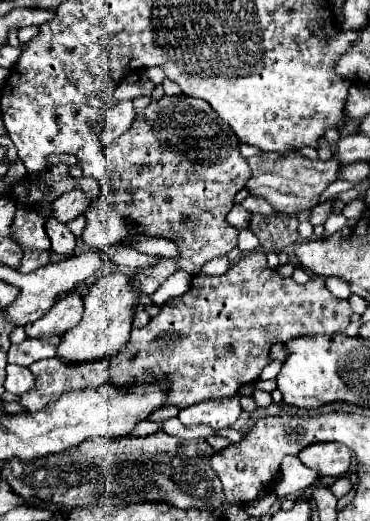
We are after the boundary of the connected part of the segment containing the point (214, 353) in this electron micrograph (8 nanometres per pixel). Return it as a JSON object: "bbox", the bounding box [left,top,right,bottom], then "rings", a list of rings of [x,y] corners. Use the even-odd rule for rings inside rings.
{"bbox":[21,252,353,412],"rings":[[[251,252],[241,256],[237,264],[233,264],[223,276],[193,276],[191,290],[183,296],[167,300],[161,306],[159,316],[151,318],[145,328],[133,328],[129,342],[113,356],[101,358],[97,362],[61,362],[61,358],[37,360],[29,366],[35,374],[37,384],[33,390],[21,396],[21,406],[29,412],[43,410],[43,406],[61,398],[61,394],[71,390],[85,390],[103,386],[105,382],[113,382],[117,388],[133,388],[141,384],[159,384],[167,382],[169,390],[163,402],[163,408],[177,406],[179,410],[189,408],[193,404],[205,400],[223,400],[233,398],[237,390],[245,384],[251,384],[259,378],[263,366],[269,362],[269,346],[275,342],[287,342],[289,338],[299,336],[317,336],[317,334],[335,334],[343,332],[349,326],[349,316],[353,314],[347,300],[335,298],[325,288],[325,278],[317,276],[305,284],[297,284],[291,278],[277,276],[275,270],[267,266],[267,258],[263,252]]]}

